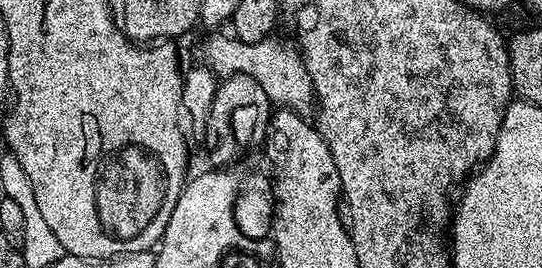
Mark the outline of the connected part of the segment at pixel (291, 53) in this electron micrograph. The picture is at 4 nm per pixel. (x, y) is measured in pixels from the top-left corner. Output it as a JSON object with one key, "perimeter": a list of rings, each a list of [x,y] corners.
{"perimeter":[[[218,35],[215,39],[208,40],[202,47],[203,57],[201,58],[216,76],[225,77],[232,74],[248,74],[248,76],[254,77],[260,83],[261,88],[264,89],[270,98],[271,104],[288,111],[301,112],[303,110],[302,106],[314,99],[312,77],[308,73],[306,66],[302,63],[302,57],[297,46],[289,47],[284,40],[278,39],[279,37],[261,39],[255,43],[245,43],[236,37],[229,38],[225,39],[224,36]]]}

